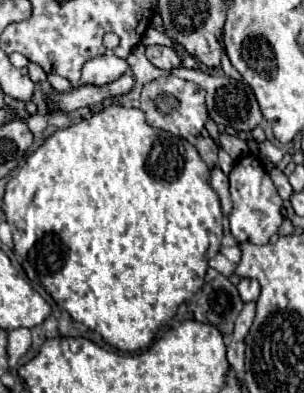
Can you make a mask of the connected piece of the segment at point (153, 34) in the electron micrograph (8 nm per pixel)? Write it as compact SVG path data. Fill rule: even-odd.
M148 28L148 30L144 32L142 44L144 44L144 46L148 46L148 44L166 44L166 46L172 46L172 42L170 42L162 32L158 32L156 28Z

